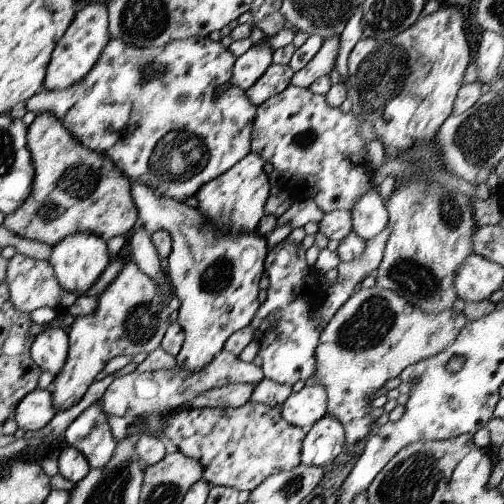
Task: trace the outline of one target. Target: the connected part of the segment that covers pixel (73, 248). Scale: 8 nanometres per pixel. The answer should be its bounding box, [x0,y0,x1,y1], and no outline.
[48,232,111,298]

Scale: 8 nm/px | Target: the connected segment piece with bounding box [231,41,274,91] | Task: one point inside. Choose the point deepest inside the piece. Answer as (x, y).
(250, 66)

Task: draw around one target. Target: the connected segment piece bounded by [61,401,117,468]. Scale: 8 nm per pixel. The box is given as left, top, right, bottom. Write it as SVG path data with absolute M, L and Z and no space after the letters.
M98 401L88 406L61 438L82 452L91 468L104 468L112 460L117 444L110 431L108 416Z

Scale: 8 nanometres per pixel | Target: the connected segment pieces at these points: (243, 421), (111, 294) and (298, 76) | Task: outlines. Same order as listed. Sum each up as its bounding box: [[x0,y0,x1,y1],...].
[[162,401,306,493],[50,260,171,414],[291,34,340,88]]

